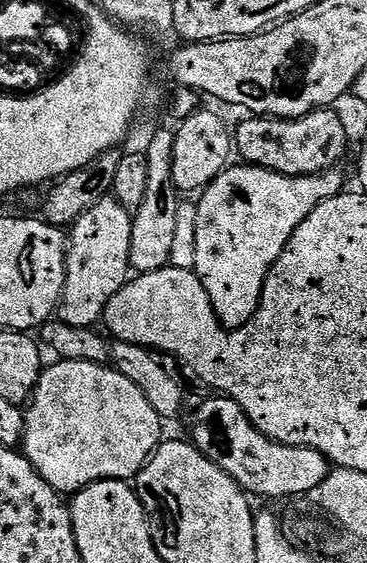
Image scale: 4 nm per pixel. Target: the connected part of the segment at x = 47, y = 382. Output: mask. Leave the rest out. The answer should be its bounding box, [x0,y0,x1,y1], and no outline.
[24,359,163,496]

